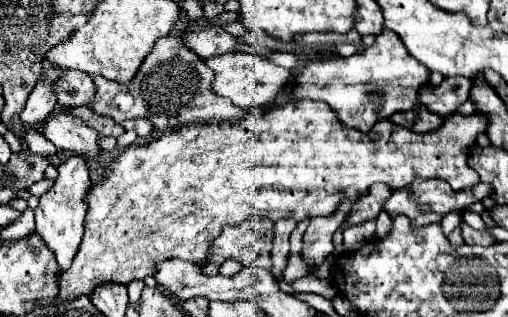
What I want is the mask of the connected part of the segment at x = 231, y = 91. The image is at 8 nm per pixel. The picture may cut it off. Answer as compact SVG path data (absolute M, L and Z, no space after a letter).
M227 53L227 55L205 59L205 63L215 71L213 89L217 89L217 93L221 97L231 99L237 107L243 107L247 111L251 111L255 107L271 105L277 99L277 95L281 95L285 91L285 87L289 85L291 77L293 77L293 73L289 69L279 67L253 53Z

